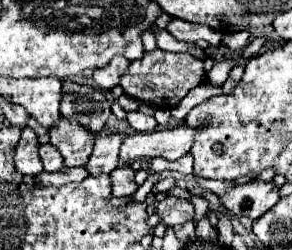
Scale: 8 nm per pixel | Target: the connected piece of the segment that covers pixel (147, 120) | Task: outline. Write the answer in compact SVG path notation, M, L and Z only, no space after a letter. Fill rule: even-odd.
M140 111L128 113L128 123L130 123L132 129L156 129L156 127L158 127L158 123L156 123L154 117L144 115L144 113L140 113Z

